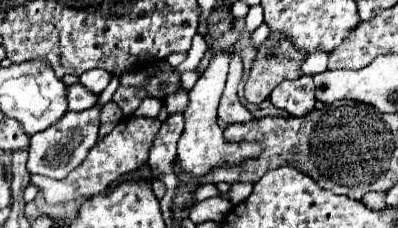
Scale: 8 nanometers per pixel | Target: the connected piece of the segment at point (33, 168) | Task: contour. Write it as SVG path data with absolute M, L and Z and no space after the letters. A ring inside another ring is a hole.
M105 90L101 94L99 100L91 110L85 112L67 112L63 116L61 122L57 122L55 126L33 134L31 136L31 150L29 150L29 160L27 160L27 170L29 174L43 174L55 180L63 180L67 178L67 174L71 170L75 170L87 156L87 152L95 146L97 142L97 134L99 134L99 122L101 122L101 108L107 100L111 100L113 94L109 94L109 90Z

